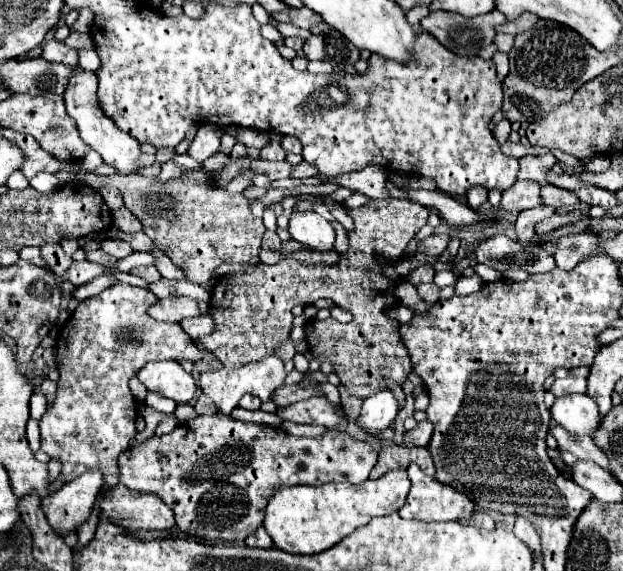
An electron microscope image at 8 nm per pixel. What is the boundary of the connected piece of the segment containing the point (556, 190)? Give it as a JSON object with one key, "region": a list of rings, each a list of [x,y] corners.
{"region":[[[540,185],[540,195],[542,195],[542,203],[554,205],[556,209],[564,209],[578,203],[578,197],[574,193],[554,185]]]}

